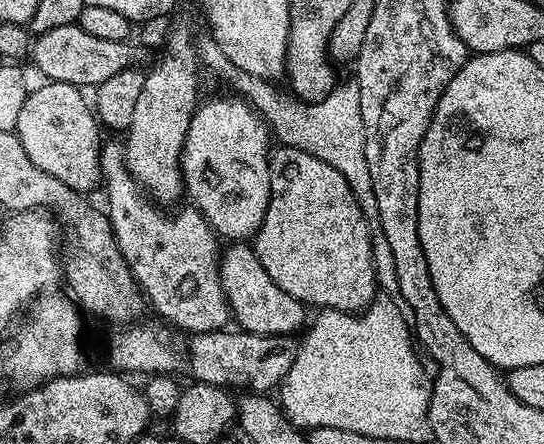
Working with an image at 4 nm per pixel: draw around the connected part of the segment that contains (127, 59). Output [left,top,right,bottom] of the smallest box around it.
[31,24,145,88]

